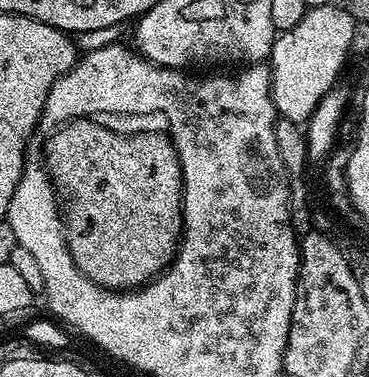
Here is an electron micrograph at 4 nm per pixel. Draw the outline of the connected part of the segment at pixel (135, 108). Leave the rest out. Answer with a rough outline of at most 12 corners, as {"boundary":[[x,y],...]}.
{"boundary":[[124,44],[85,51],[50,90],[37,137],[147,114],[186,84]]}

